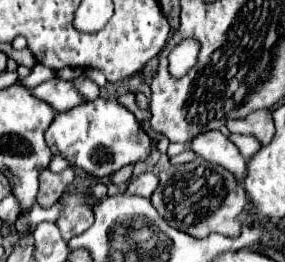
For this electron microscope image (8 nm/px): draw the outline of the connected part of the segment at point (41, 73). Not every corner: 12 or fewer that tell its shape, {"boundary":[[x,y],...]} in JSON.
{"boundary":[[34,64],[26,78],[18,84],[34,88],[36,84],[56,76],[54,70]]}

